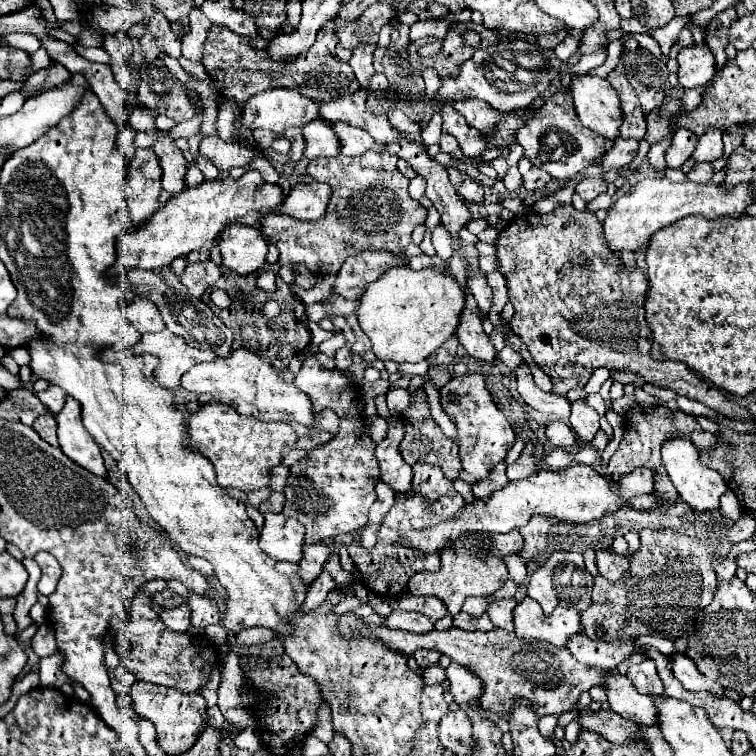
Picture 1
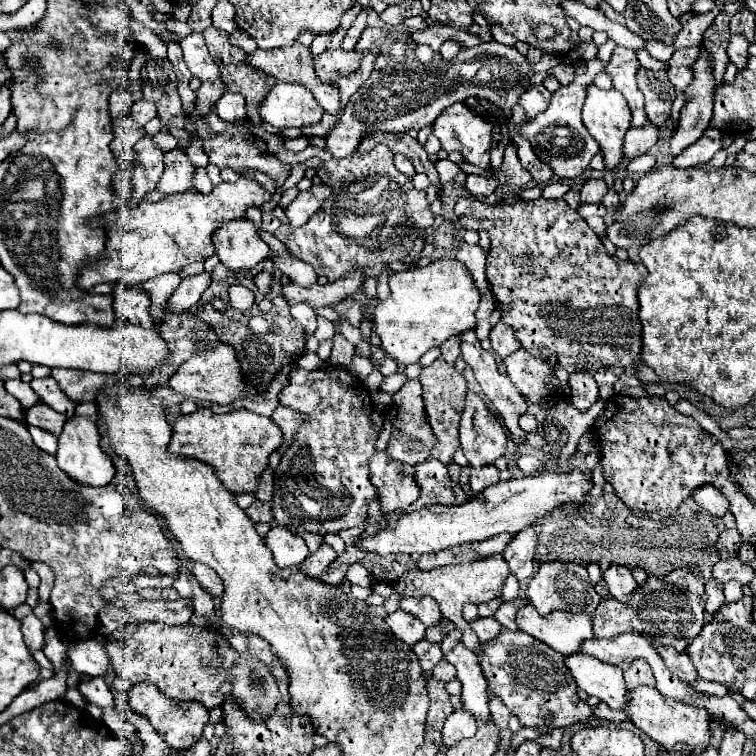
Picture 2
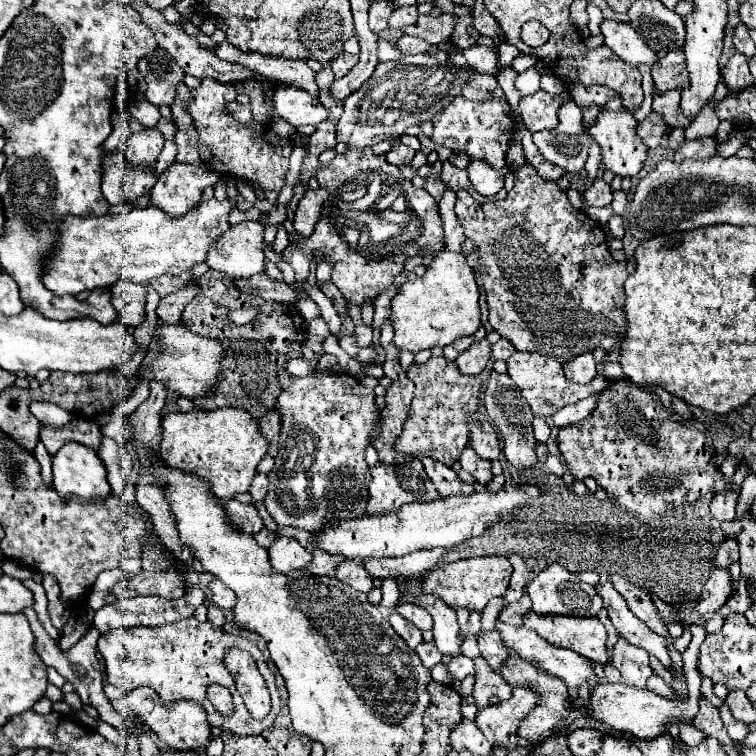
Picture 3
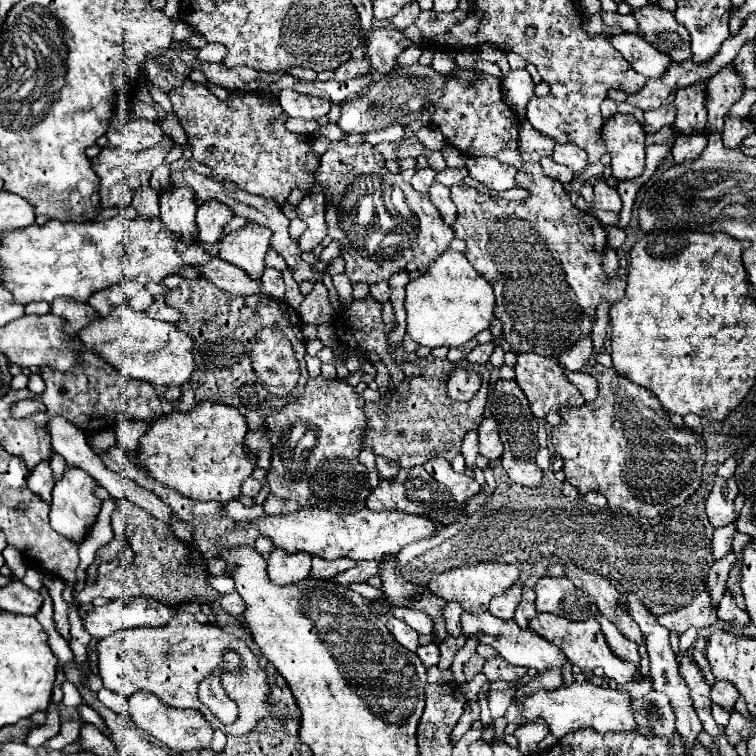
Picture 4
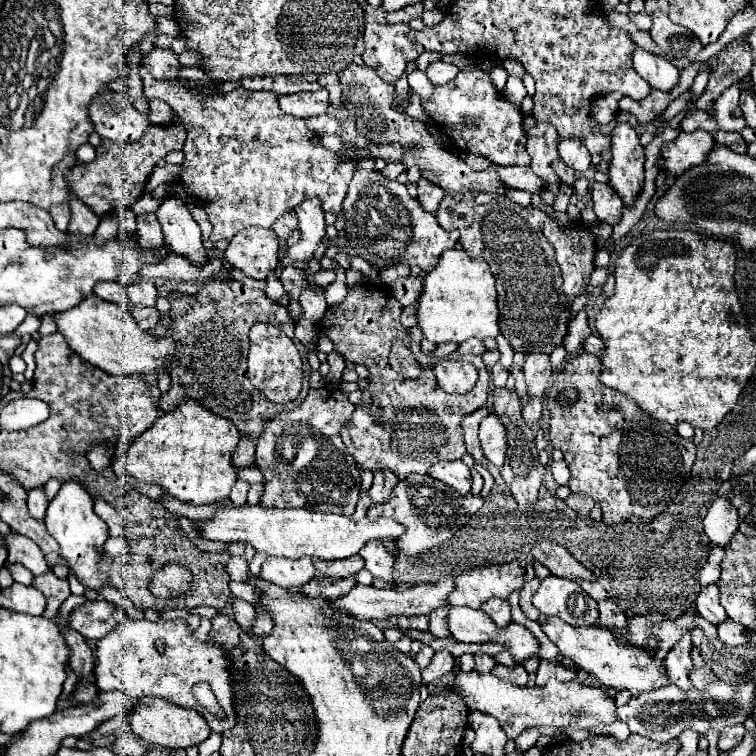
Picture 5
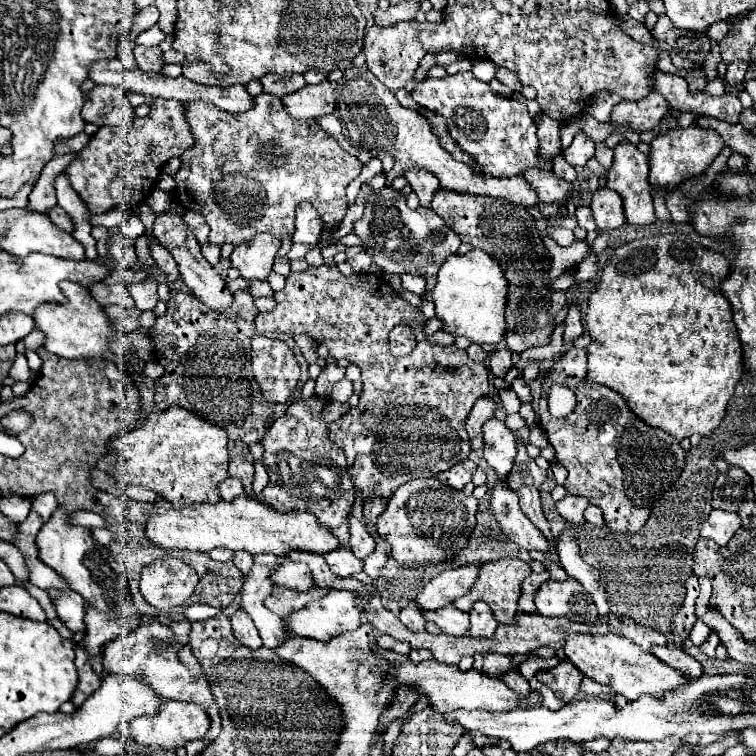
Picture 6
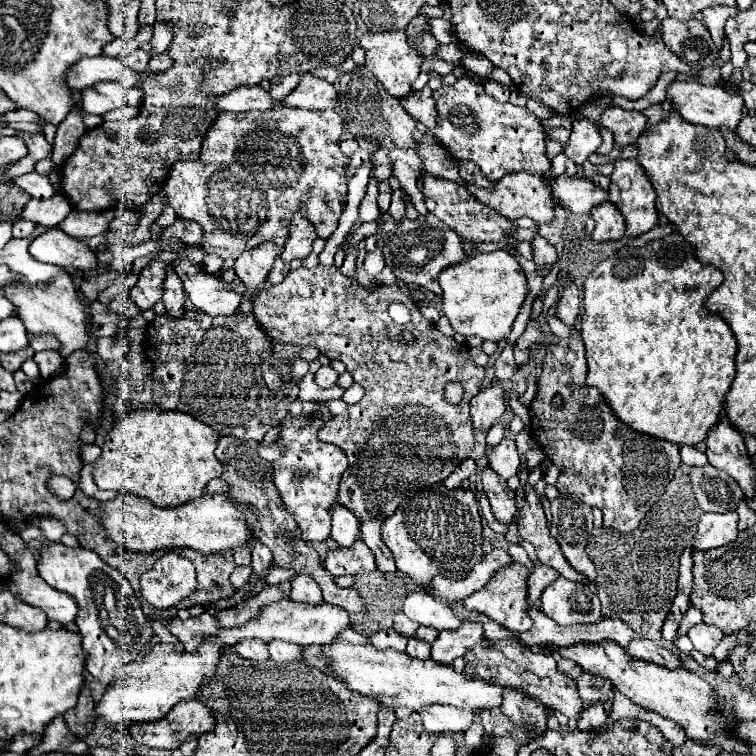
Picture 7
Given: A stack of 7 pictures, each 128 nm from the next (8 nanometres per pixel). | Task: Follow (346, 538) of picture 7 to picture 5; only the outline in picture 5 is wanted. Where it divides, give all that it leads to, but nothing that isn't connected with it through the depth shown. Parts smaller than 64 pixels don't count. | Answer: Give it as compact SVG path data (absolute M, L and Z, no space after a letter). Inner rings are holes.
M370 540L364 544L364 548L358 552L364 562L366 562L366 570L376 576L376 578L384 578L388 582L392 582L392 570L394 570L394 556L386 552L382 540Z

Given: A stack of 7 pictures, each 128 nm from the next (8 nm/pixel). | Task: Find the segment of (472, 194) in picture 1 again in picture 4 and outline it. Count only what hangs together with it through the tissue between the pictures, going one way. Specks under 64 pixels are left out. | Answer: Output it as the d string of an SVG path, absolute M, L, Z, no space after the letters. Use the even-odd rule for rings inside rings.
M468 156L466 166L470 170L470 176L478 182L482 182L486 188L492 190L492 194L516 188L516 168L510 164L504 164L496 158L476 158Z

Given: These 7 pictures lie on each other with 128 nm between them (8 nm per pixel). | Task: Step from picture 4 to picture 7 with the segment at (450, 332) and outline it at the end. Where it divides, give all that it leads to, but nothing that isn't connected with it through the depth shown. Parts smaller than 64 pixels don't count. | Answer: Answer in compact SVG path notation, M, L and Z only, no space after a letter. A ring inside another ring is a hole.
M496 250L490 254L476 254L476 256L472 256L472 260L464 260L460 264L454 264L454 266L442 270L440 286L444 290L442 308L444 308L444 314L448 316L452 328L462 336L480 336L482 340L494 340L494 342L500 342L502 338L506 338L510 334L512 324L530 292L522 266L506 250Z

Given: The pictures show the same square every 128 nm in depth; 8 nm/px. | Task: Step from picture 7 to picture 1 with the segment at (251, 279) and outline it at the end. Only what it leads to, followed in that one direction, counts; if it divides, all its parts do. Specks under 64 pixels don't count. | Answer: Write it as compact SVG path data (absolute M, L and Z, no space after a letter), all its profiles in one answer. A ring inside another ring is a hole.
M232 224L224 228L218 238L218 248L222 252L222 264L242 276L256 272L266 262L268 252L260 232L246 224Z

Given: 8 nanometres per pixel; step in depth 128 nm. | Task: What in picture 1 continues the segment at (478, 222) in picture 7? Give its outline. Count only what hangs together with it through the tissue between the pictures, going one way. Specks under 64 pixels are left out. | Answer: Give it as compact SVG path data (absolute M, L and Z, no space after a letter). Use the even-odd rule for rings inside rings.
M560 204L548 214L538 212L524 212L510 220L510 224L500 230L496 240L496 258L498 258L498 270L506 278L508 296L514 306L514 318L512 318L512 330L518 334L524 344L528 346L534 362L550 376L554 384L554 394L566 394L572 388L584 388L590 380L590 372L604 366L610 372L622 370L640 374L646 382L670 388L676 394L688 396L690 400L698 400L716 412L738 418L738 420L752 420L750 414L728 400L718 388L710 388L706 380L700 380L692 370L684 366L684 362L656 362L652 360L650 346L652 346L652 332L644 318L644 296L648 290L648 280L640 268L628 268L624 266L624 272L618 272L622 266L620 256L616 256L608 246L604 244L604 232L602 222L592 212L578 212L570 204ZM582 256L586 258L584 266L572 264L572 258Z

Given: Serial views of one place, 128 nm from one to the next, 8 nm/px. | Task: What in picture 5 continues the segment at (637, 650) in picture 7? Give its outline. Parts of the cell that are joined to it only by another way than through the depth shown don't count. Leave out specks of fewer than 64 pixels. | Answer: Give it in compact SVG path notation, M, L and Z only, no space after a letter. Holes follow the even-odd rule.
M700 666L700 668L692 668L690 670L690 680L692 680L692 684L696 686L696 688L700 688L700 690L704 690L704 684L710 684L712 680L714 680L714 674L708 670L708 666Z

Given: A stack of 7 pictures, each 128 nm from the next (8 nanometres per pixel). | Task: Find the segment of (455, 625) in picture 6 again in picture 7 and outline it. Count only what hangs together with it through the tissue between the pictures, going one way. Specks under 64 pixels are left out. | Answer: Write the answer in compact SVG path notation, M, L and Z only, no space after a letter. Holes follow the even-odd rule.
M414 590L404 598L402 612L424 626L432 626L436 630L454 630L460 626L460 620L452 616L452 610L444 604L434 600L424 590Z

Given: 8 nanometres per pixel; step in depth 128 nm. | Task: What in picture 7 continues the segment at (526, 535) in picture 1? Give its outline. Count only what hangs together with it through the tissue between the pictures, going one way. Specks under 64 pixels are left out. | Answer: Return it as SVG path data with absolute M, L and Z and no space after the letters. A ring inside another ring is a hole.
M460 624L456 630L442 630L438 640L432 644L430 658L438 664L452 664L456 658L464 656L474 642L480 642L482 628L478 624Z

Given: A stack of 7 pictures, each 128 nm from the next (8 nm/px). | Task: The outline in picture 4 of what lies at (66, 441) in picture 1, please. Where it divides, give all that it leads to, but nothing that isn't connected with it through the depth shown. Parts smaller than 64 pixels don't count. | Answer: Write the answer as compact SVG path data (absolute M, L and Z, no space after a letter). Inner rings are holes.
M66 468L62 480L56 482L56 486L54 486L54 500L50 504L50 526L58 534L62 534L74 542L82 542L88 536L88 532L90 532L92 524L96 522L98 512L102 508L102 502L92 494L92 488L96 484L98 482L90 474L86 474L84 470Z

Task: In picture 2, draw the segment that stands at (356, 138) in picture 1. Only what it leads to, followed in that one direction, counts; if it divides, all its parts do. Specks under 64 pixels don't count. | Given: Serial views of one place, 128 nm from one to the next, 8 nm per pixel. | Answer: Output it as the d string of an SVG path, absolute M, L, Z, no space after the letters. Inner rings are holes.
M376 133L368 138L364 138L364 142L360 144L358 152L366 154L372 148L382 144L388 146L394 154L404 154L412 160L416 172L422 172L430 178L430 182L436 186L438 184L438 172L434 168L434 164L430 162L426 150L422 148L422 144L416 138L410 138L408 134L389 134L389 133Z

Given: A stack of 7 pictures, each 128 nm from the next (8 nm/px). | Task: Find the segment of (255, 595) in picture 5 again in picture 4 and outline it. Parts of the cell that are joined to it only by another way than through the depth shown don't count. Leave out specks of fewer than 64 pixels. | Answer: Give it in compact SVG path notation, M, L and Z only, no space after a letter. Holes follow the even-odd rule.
M210 576L208 582L210 582L212 588L216 588L220 594L222 594L222 590L228 590L228 592L234 592L234 590L236 590L236 588L234 588L234 580L228 578L228 576Z

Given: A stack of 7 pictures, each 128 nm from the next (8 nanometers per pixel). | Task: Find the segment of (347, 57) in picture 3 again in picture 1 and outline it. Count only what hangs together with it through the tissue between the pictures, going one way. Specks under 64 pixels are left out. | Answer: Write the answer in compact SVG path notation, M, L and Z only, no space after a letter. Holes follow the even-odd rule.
M328 20L320 28L314 46L308 52L304 52L304 56L300 56L300 60L292 60L292 64L276 64L274 60L268 60L266 50L254 50L254 48L250 48L248 38L232 32L226 26L214 24L208 30L202 64L208 72L208 76L212 78L214 86L218 88L218 94L240 100L240 104L244 104L250 96L260 94L270 88L296 88L300 94L322 104L336 96L352 94L360 88L350 64L342 62L334 52L338 38L334 34L334 28L330 28L330 24L332 24L332 20Z

